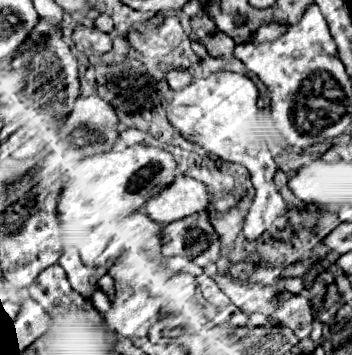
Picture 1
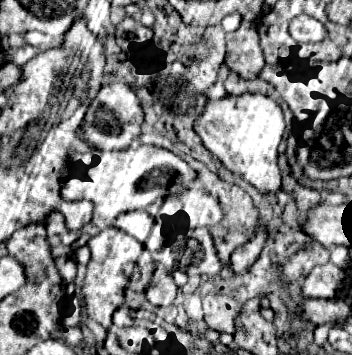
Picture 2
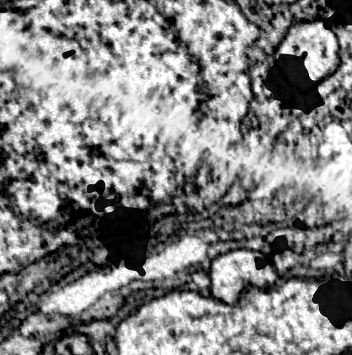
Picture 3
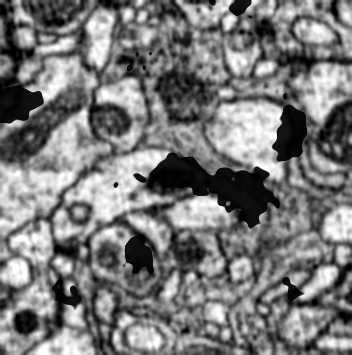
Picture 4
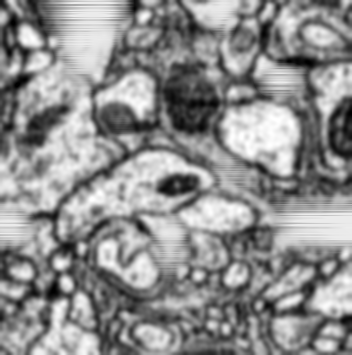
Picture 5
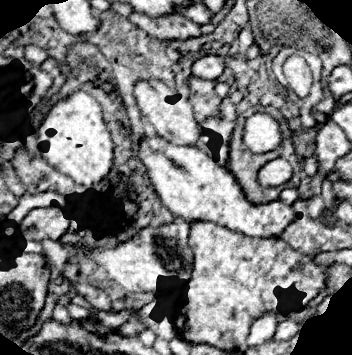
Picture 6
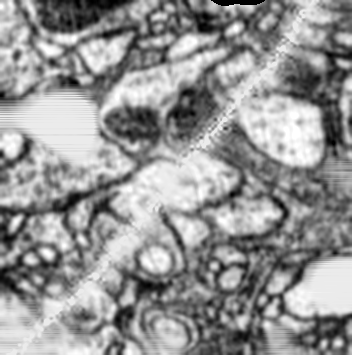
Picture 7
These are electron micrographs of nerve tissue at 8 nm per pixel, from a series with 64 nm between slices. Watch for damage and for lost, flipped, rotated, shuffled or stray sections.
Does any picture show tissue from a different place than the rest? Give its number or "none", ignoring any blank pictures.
3

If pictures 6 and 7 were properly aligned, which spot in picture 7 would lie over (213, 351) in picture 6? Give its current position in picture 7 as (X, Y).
(24, 85)

